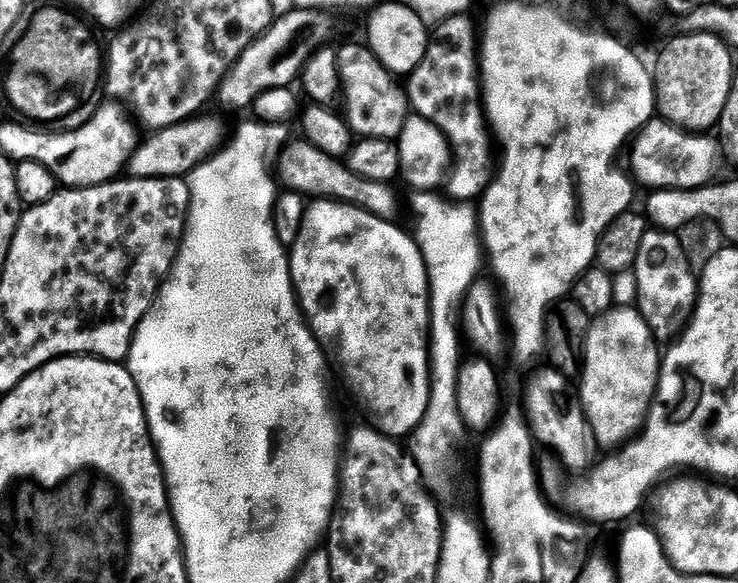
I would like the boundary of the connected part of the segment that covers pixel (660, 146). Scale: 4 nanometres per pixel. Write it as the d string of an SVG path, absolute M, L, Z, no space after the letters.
M653 118L636 133L631 148L631 175L639 183L641 180L648 190L696 189L712 184L719 177L716 175L720 172L722 144L712 134L697 134L674 126L663 118Z

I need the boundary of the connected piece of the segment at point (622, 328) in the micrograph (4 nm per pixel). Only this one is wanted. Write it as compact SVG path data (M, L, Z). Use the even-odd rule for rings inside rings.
M632 306L630 308L620 307L612 307L609 312L595 317L589 323L582 375L578 380L580 383L578 399L584 407L584 417L588 419L588 425L592 427L592 434L597 445L616 444L612 446L620 446L633 434L641 431L648 415L648 409L651 408L656 395L656 384L660 380L661 345L653 336L643 314Z

